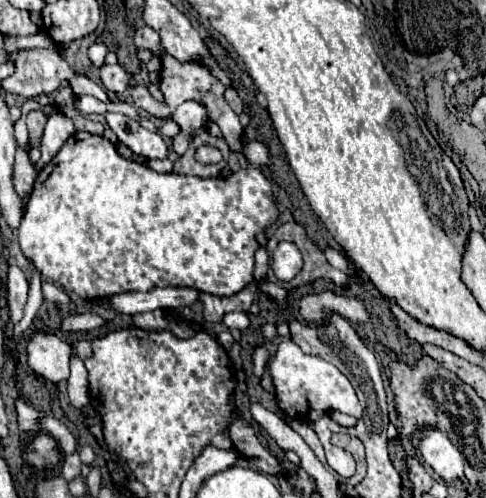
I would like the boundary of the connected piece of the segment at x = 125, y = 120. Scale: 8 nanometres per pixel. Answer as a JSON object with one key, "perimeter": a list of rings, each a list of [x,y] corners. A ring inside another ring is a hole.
{"perimeter":[[[104,113],[108,127],[116,133],[118,141],[134,151],[134,155],[144,155],[150,159],[164,159],[168,155],[166,143],[156,131],[148,131],[138,121],[122,113]]]}

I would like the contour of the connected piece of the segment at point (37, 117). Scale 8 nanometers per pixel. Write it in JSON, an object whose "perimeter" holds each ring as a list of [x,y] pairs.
{"perimeter":[[[30,111],[26,115],[26,125],[28,125],[28,131],[30,131],[30,143],[34,147],[40,145],[40,137],[42,137],[46,121],[48,121],[48,117],[42,111]]]}

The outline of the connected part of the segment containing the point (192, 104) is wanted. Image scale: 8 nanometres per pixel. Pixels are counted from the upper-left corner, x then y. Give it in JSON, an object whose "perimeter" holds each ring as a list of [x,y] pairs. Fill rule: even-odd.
{"perimeter":[[[186,101],[174,111],[172,119],[182,127],[184,133],[196,135],[204,129],[204,123],[208,121],[208,115],[206,115],[204,105],[196,103],[196,101]]]}

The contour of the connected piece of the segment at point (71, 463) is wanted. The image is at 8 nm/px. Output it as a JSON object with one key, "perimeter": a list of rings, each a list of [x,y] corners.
{"perimeter":[[[74,451],[74,453],[70,453],[70,455],[64,457],[60,475],[62,475],[66,481],[72,481],[74,477],[80,475],[80,457],[78,457],[78,451]]]}

